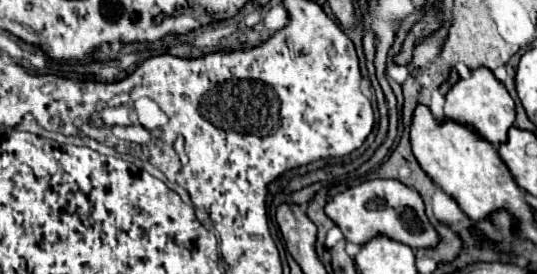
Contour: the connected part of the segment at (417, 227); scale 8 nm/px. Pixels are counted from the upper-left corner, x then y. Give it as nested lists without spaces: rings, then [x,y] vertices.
[[[367,180],[355,188],[349,188],[325,206],[325,214],[341,228],[345,240],[357,246],[367,244],[375,236],[387,236],[411,246],[413,250],[435,248],[441,242],[441,236],[425,214],[421,194],[399,180]]]

